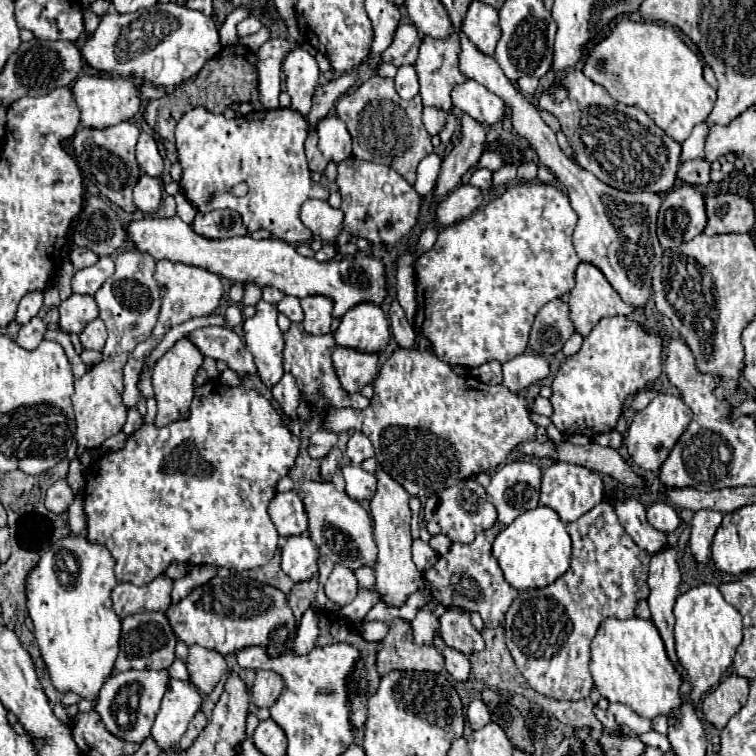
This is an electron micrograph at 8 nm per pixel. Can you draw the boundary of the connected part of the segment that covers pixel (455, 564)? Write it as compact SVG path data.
M492 527L488 531L478 533L478 537L470 545L452 545L446 555L438 559L438 563L424 573L424 577L432 583L436 599L444 607L460 607L464 611L478 611L486 627L498 627L504 621L506 611L510 609L518 591L510 587L498 567L496 557L492 555L492 543L498 535L498 529Z

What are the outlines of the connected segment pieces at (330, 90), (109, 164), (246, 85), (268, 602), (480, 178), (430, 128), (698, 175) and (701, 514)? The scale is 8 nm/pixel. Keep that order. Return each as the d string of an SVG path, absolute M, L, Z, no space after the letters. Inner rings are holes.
M344 73L338 79L330 81L328 85L322 85L316 89L314 99L312 99L312 111L306 115L308 125L314 129L314 121L320 121L322 117L328 115L330 107L336 103L340 95L344 95L356 81L356 73Z
M130 121L106 127L106 129L78 129L74 135L74 155L86 181L94 183L100 195L108 197L112 203L134 213L136 205L132 201L132 189L140 179L140 167L134 157L134 147L138 141L138 127Z
M236 43L236 45L224 47L214 59L210 59L206 63L206 67L196 77L184 81L182 85L178 85L174 91L166 93L160 99L148 101L144 107L144 121L160 135L160 141L166 147L166 157L172 163L176 163L178 153L176 153L176 145L174 145L174 127L186 111L202 105L212 113L224 113L226 109L234 107L234 103L246 103L246 101L254 101L254 107L260 111L256 53L248 47L244 47L242 43Z
M242 575L210 579L204 587L194 589L180 603L170 605L166 615L180 641L186 645L202 645L222 655L238 653L238 649L252 645L272 645L272 635L280 627L288 629L286 641L292 641L298 629L286 593L254 579L246 583Z
M486 168L478 169L478 171L470 177L468 183L474 185L474 187L490 187L490 183L492 183L492 173Z
M426 107L424 115L422 115L422 121L424 121L424 127L430 135L438 135L446 125L446 113L442 109Z
M706 159L686 161L680 167L678 177L688 185L708 185L710 183L710 165Z
M696 511L694 519L692 519L692 537L690 537L690 551L696 559L696 563L704 565L710 559L710 545L714 539L716 529L720 527L722 521L722 513L718 511Z

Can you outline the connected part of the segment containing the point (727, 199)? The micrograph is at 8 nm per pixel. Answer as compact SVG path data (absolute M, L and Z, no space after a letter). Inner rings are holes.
M716 195L706 197L708 227L706 235L716 233L750 233L754 227L754 207L740 195Z

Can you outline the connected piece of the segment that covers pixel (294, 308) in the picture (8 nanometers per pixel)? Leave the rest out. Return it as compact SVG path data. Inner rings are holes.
M286 295L286 297L278 303L278 311L286 313L286 315L290 317L290 321L294 321L294 323L300 323L302 317L304 317L302 307L300 307L300 299L298 299L298 297L290 297L290 295Z

